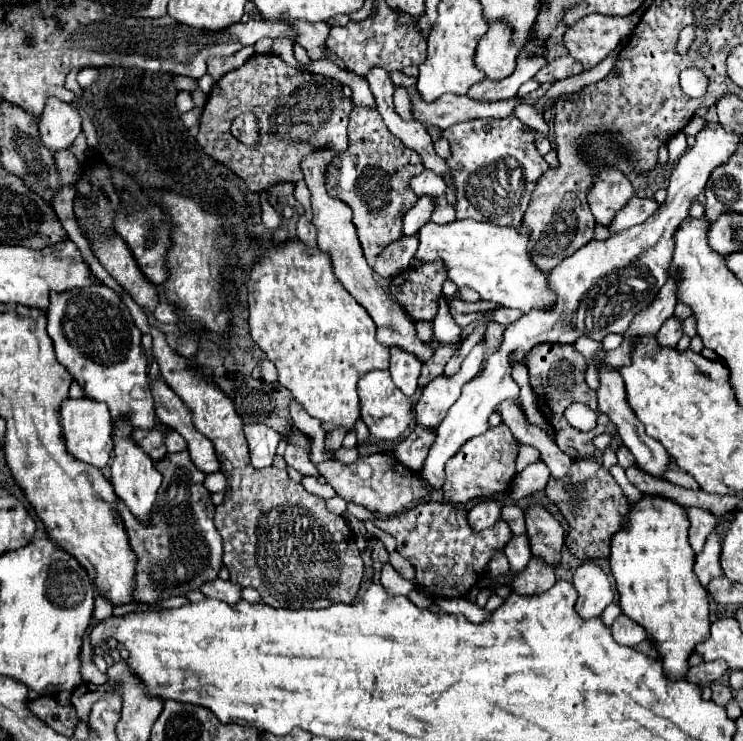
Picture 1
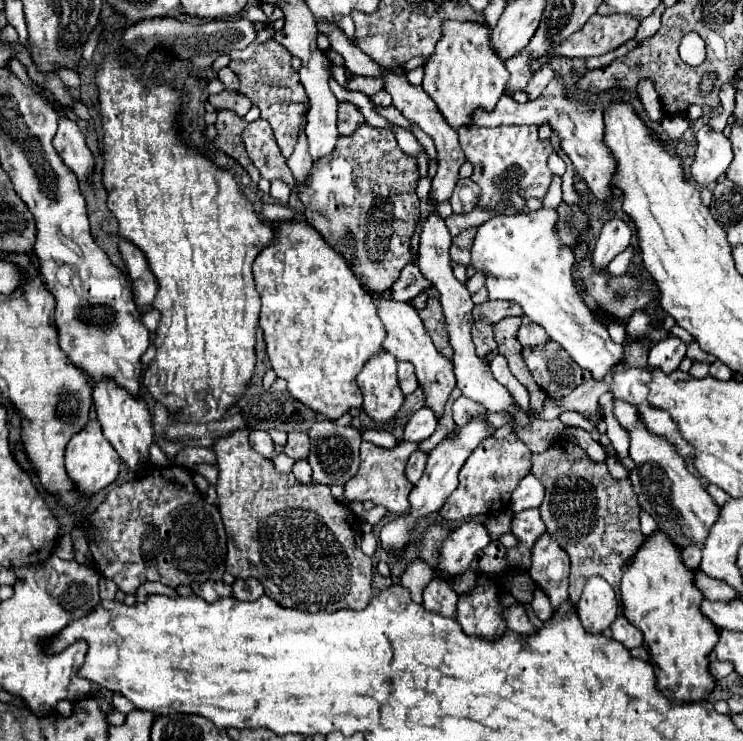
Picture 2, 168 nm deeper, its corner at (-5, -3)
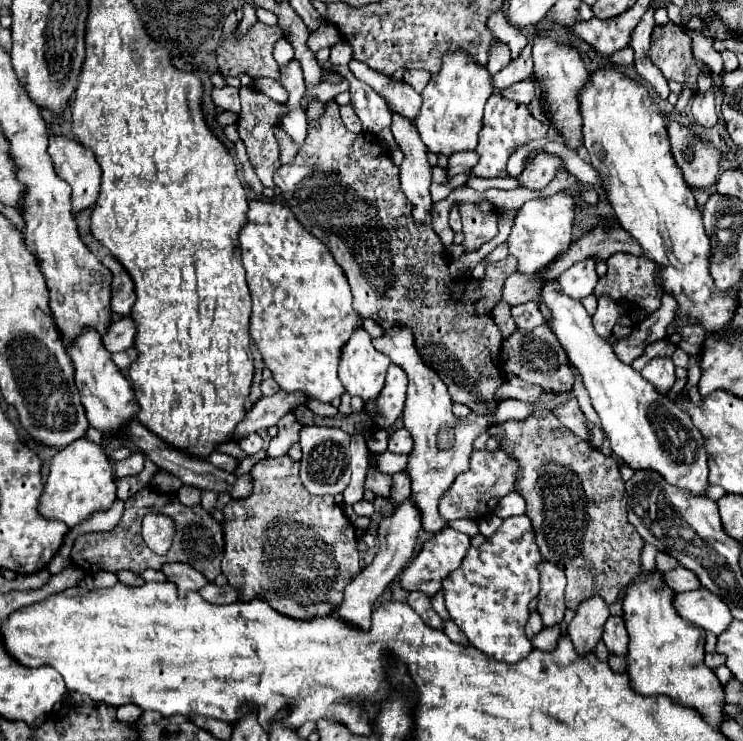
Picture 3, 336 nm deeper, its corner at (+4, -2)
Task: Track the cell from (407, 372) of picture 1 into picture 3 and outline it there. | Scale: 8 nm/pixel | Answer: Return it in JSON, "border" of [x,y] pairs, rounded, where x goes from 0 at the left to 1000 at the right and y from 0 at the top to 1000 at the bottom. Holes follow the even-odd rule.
{"border":[[[536,493],[522,495],[520,520],[509,538],[493,544],[495,555],[509,555],[506,576],[525,576],[544,552],[544,533],[546,533],[546,503]]]}

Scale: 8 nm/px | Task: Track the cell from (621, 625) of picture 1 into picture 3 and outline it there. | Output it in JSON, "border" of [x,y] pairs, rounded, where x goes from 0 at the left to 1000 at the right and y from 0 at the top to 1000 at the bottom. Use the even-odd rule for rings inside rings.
{"border":[[[821,833],[813,843],[810,862],[813,862],[821,881],[843,884],[843,879],[845,879],[845,854],[843,854],[843,846],[840,846],[840,835],[837,833]]]}

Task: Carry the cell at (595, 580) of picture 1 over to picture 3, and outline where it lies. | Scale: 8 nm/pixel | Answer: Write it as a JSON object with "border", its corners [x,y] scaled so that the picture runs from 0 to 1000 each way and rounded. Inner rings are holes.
{"border":[[[797,803],[794,808],[786,808],[781,814],[773,835],[762,846],[762,854],[767,857],[773,876],[778,881],[799,879],[802,868],[810,860],[810,846],[818,833],[821,833],[818,816],[805,803]]]}

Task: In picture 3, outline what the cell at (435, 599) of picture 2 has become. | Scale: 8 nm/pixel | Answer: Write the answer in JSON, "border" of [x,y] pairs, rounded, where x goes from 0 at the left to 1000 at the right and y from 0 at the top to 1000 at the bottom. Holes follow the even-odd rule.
{"border":[[[598,838],[598,854],[611,865],[611,868],[622,868],[622,870],[633,870],[627,857],[622,857],[622,852],[608,841],[608,838]]]}

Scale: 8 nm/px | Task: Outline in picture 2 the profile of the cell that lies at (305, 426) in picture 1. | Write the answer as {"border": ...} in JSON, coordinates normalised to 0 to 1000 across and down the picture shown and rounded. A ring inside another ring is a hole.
{"border":[[[424,570],[416,580],[419,588],[419,610],[416,610],[416,626],[419,626],[419,645],[424,653],[437,656],[464,656],[467,648],[472,648],[483,634],[483,599],[486,599],[486,583],[475,575],[456,575],[451,570]]]}

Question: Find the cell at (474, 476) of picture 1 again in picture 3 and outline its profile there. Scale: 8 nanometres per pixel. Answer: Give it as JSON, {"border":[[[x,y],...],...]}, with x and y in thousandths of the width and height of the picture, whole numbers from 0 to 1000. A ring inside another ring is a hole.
{"border":[[[641,606],[635,609],[635,619],[633,619],[633,633],[619,638],[616,646],[611,646],[611,652],[606,655],[606,663],[600,663],[600,668],[595,668],[592,673],[592,695],[595,700],[611,703],[611,700],[649,700],[651,695],[662,692],[670,682],[670,676],[692,663],[692,652],[694,652],[694,638],[697,638],[697,622],[686,614],[681,614],[681,609],[668,606],[668,609],[657,609],[657,606]]]}

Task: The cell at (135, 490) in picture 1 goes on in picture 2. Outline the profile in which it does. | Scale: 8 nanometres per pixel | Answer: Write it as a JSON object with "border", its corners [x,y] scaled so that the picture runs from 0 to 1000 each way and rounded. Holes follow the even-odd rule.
{"border":[[[141,507],[131,518],[125,518],[125,545],[141,591],[149,596],[149,602],[157,607],[166,623],[176,634],[187,637],[187,632],[195,626],[201,602],[206,596],[206,567],[195,537],[174,532],[166,521],[160,521],[155,513]]]}

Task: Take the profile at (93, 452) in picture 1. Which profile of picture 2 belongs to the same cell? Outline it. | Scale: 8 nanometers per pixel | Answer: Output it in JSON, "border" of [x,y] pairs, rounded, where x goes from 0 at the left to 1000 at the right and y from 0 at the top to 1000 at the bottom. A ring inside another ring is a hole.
{"border":[[[122,567],[106,586],[101,586],[87,607],[87,634],[90,642],[98,648],[98,656],[112,664],[112,667],[131,667],[136,659],[147,656],[149,650],[155,650],[157,640],[160,640],[160,629],[163,621],[155,610],[155,605],[147,599],[147,594],[139,588],[136,575],[131,567]]]}

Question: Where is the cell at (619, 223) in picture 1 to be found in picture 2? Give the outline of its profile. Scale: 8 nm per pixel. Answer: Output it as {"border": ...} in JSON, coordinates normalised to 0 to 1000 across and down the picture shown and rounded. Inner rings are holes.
{"border":[[[825,294],[814,300],[806,324],[801,327],[798,335],[795,348],[798,367],[812,367],[820,359],[820,354],[847,332],[847,324],[849,324],[849,308],[838,297]]]}

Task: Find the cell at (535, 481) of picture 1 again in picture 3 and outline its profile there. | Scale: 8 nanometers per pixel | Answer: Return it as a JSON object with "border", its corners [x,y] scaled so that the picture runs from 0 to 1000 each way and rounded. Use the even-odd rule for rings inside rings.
{"border":[[[689,663],[670,679],[668,687],[670,687],[670,698],[676,700],[689,698],[689,695],[703,695],[708,690],[708,673],[700,665]]]}

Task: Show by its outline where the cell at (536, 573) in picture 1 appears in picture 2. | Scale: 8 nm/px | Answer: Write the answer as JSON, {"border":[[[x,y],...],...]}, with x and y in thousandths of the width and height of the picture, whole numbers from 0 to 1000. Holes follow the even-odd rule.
{"border":[[[723,794],[717,802],[720,802],[720,807],[717,807],[717,812],[715,812],[717,826],[723,829],[723,834],[725,834],[728,839],[739,837],[739,834],[744,831],[744,821],[742,821],[742,812],[736,810],[736,802],[734,802],[728,794]]]}

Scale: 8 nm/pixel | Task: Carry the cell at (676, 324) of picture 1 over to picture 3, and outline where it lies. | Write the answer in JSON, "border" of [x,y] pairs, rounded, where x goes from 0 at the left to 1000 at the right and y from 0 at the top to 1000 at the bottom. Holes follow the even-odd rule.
{"border":[[[880,482],[864,501],[864,509],[872,511],[888,530],[899,530],[910,514],[907,490],[902,482]]]}

